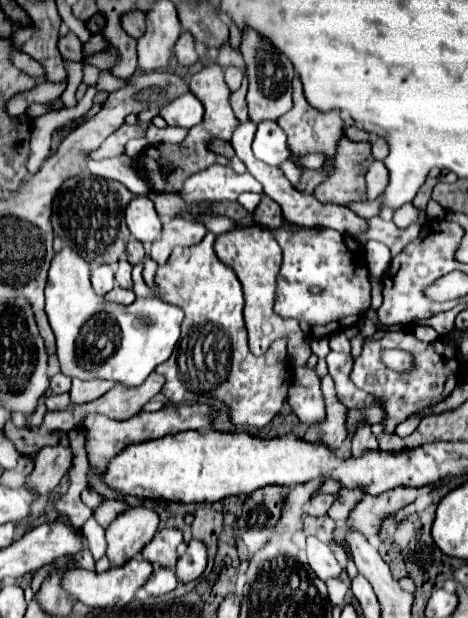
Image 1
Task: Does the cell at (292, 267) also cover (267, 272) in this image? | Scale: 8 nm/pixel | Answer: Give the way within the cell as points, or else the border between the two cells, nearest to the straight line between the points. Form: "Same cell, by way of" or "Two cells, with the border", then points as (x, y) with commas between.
Two cells, with the border (272, 230), (276, 241), (278, 241), (283, 251), (283, 263), (277, 280), (274, 311), (282, 319), (296, 320), (299, 323), (300, 329), (311, 340)

